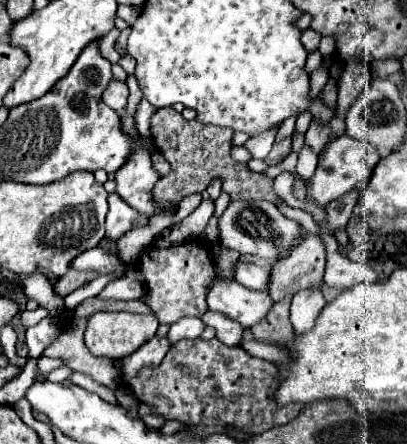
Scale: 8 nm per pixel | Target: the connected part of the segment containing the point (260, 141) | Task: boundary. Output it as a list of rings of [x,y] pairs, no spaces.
[[[271,128],[271,132],[265,132],[263,136],[253,136],[247,140],[245,148],[253,154],[253,158],[267,158],[267,154],[271,152],[271,146],[275,142],[279,128]]]

